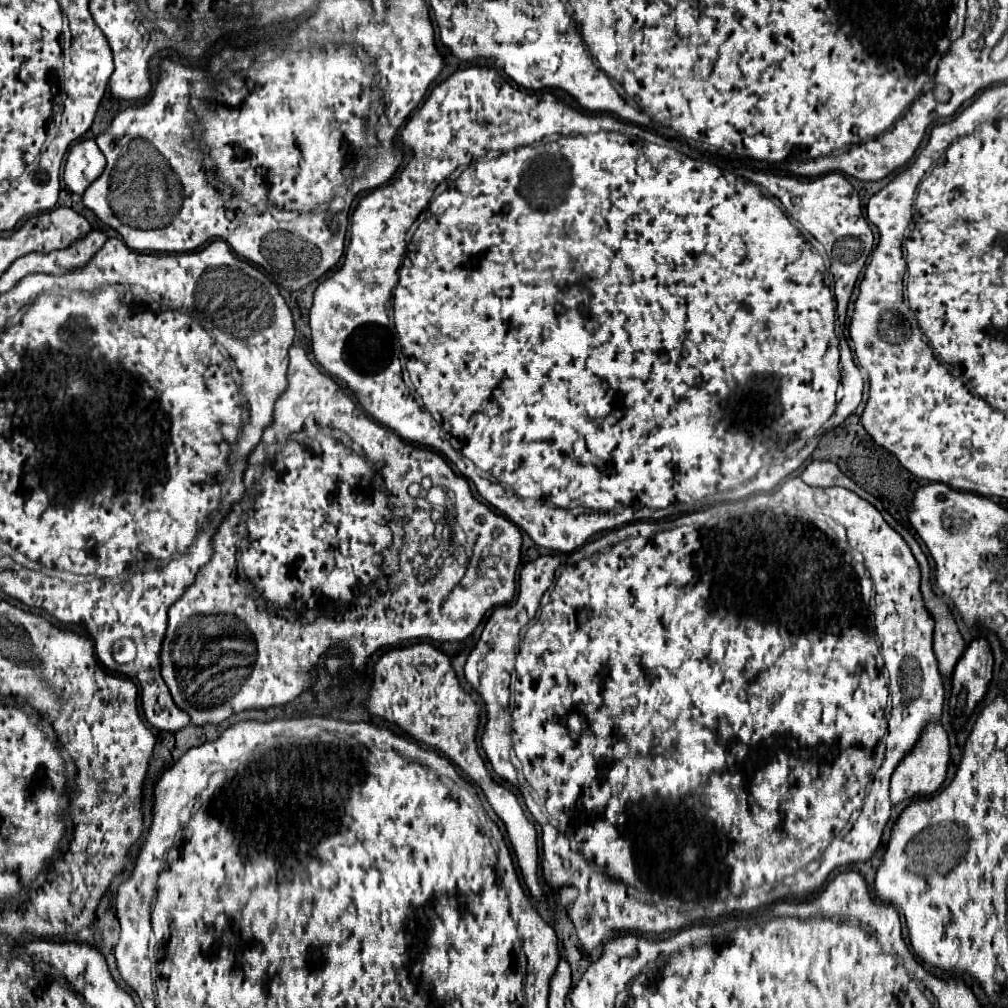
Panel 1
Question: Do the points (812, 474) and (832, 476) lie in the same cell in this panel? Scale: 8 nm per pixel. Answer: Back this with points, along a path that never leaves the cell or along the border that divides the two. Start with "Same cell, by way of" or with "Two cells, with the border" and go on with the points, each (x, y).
Same cell, by way of (822, 480)

